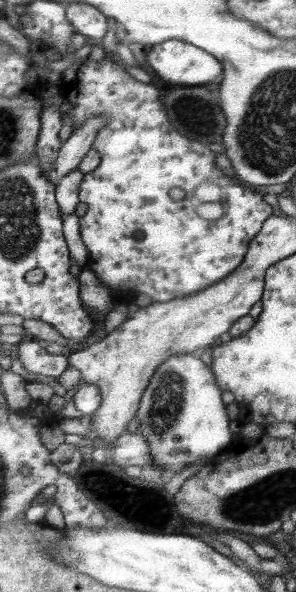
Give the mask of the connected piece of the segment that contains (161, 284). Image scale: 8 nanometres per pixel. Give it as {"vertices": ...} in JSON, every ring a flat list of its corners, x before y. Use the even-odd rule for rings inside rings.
{"vertices":[[90,56,76,58,61,73,61,79,59,88,62,97,72,105,70,119,74,123,73,130,83,127,92,117,104,117,108,121,92,144,92,148,101,154,100,164,84,176,79,186,79,200,88,205,87,212,79,218,82,242,89,252,86,264,98,280,114,293,126,290,138,296,144,294,153,302,165,303,196,294,226,279,243,263,248,246,262,230,263,223,276,216,275,203,269,202,260,192,233,184,224,175,224,168,220,168,220,160,216,160,216,148,208,148,208,144,186,138,171,124,160,102,160,90,138,82,124,66,109,56,100,62,92,62],[202,182,218,184,228,196,227,214,216,221,209,221,196,213,194,190],[172,188,182,189,184,198,174,202,170,198]]}

